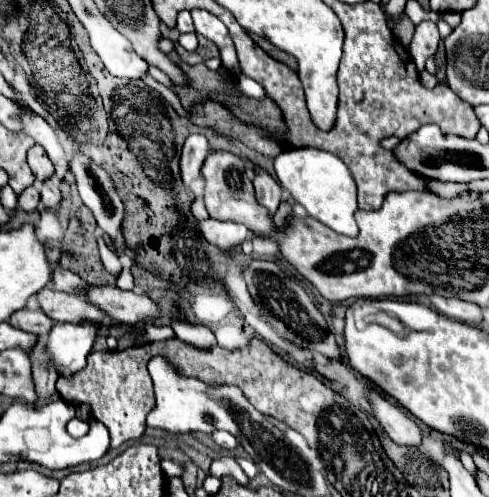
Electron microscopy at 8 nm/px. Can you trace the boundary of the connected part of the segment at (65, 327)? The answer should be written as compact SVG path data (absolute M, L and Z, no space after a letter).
M55 324L47 338L47 352L51 354L59 374L73 374L85 366L85 358L93 348L97 324Z

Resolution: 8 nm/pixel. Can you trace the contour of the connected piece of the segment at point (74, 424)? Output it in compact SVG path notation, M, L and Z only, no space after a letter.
M73 418L73 420L69 420L69 424L67 424L67 432L69 432L71 436L75 436L75 438L85 436L85 434L89 432L89 422L83 422L83 420L79 420L79 418Z

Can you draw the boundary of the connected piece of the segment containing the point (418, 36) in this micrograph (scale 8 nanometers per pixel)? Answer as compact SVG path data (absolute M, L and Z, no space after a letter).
M421 22L415 28L415 36L409 44L409 54L417 66L417 70L425 70L427 58L431 58L437 52L439 46L439 30L435 22Z

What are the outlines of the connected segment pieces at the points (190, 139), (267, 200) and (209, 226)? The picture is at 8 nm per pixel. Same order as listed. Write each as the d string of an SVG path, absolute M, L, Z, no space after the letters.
M189 134L187 136L185 146L183 146L183 154L181 154L181 174L183 174L185 186L189 186L193 180L199 178L201 166L203 166L209 152L211 152L209 140L203 134Z
M257 168L257 176L253 180L255 192L257 192L257 202L261 206L265 206L269 210L269 214L273 216L281 204L281 186L261 168Z
M213 218L199 222L199 228L211 244L215 244L217 248L225 248L225 250L241 244L249 236L249 230L243 224L219 222Z

